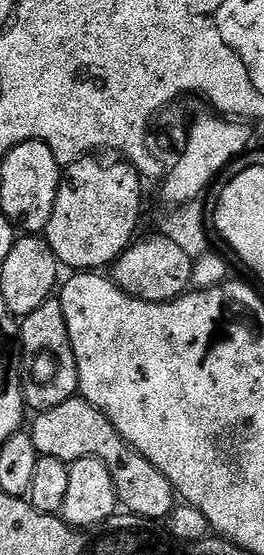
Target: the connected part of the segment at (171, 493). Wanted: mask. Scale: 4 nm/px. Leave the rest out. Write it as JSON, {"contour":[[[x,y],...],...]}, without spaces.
{"contour":[[[77,395],[62,403],[58,407],[50,407],[37,412],[30,426],[30,432],[34,439],[34,447],[41,457],[58,459],[69,463],[79,457],[97,457],[104,461],[106,467],[112,472],[116,487],[116,499],[121,506],[124,505],[133,517],[145,517],[147,521],[163,522],[168,514],[176,508],[178,498],[176,490],[162,475],[162,471],[150,463],[150,459],[142,456],[133,445],[110,423],[110,419],[102,411],[95,409],[89,401]]]}

